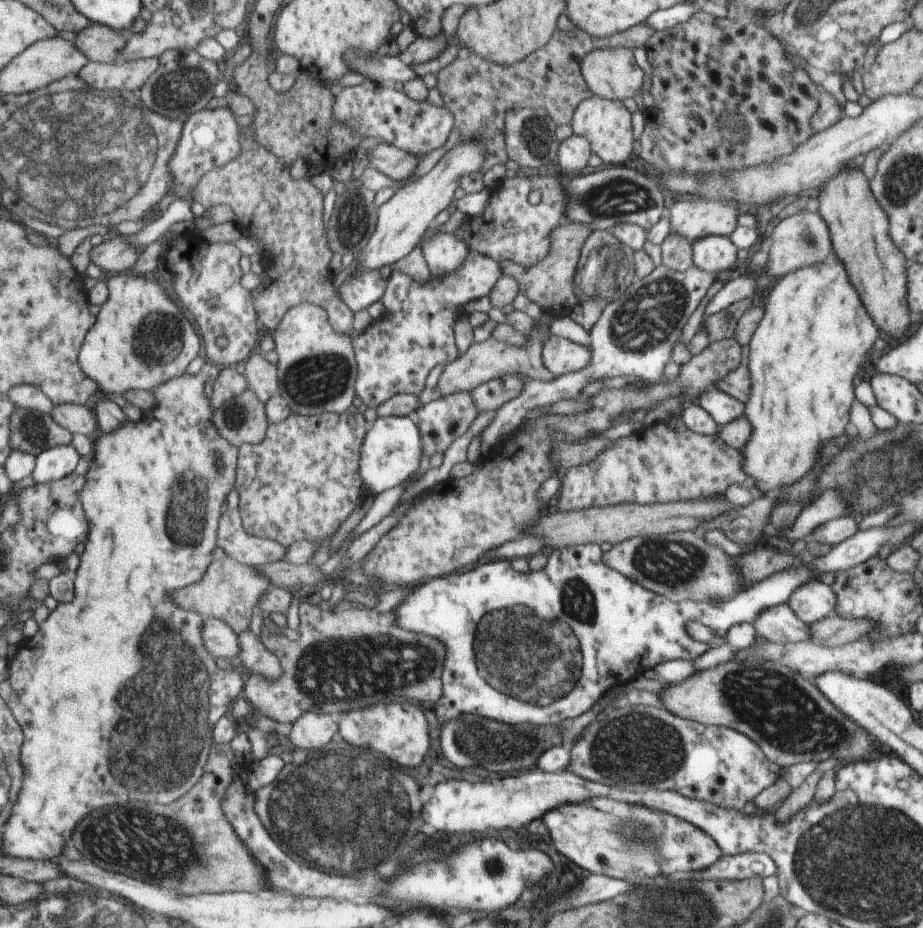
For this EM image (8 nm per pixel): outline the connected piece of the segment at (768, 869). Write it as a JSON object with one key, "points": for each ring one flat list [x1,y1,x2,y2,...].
{"points":[[742,853,737,855,724,855,709,869,696,872,693,877,697,879,728,879,741,880,752,877,768,878,777,874,774,860,766,853]]}

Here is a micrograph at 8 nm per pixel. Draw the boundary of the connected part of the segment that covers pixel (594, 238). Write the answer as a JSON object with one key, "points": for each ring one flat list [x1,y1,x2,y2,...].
{"points":[[611,230,594,231,582,247,578,262,578,276,574,278,574,292,580,301,594,300,604,309,606,305,623,295,627,286,637,277,634,253,628,245,621,243]]}

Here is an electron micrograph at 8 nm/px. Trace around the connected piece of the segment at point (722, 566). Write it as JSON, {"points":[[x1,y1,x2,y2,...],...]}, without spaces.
{"points":[[692,531,629,538,617,545,606,546,604,561,606,566,677,603,685,600,713,601,717,598,724,602,745,586,744,576,734,560,723,549,706,541,702,534]]}

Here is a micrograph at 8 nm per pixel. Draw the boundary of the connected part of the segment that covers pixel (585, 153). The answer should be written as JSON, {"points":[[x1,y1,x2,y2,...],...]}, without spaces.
{"points":[[571,135,559,144,557,164,560,164,560,171,572,172,586,168,592,147,589,139,580,135]]}

